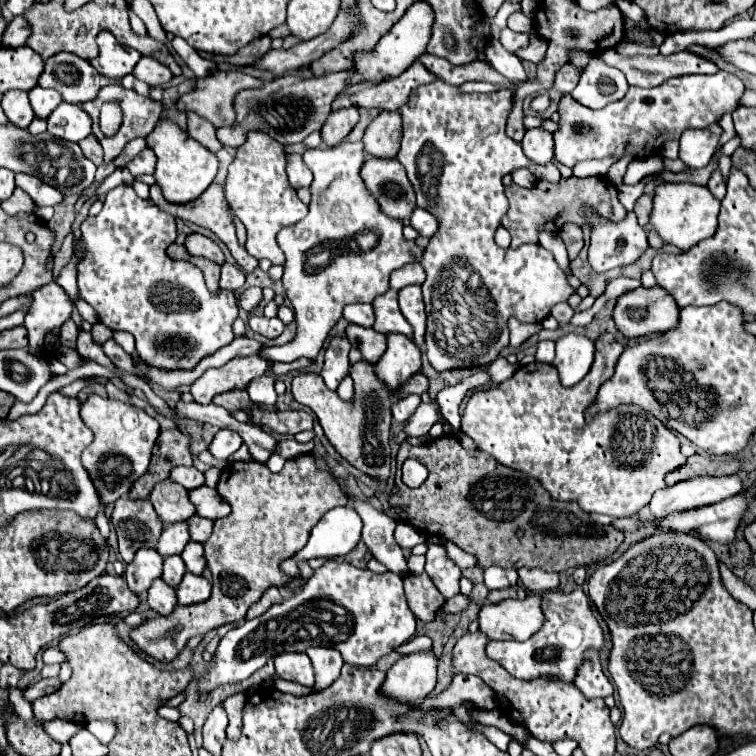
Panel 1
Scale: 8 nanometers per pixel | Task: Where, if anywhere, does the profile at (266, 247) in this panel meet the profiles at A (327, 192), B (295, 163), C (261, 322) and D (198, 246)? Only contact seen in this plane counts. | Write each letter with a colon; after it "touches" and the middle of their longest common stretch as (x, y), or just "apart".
A: touches (286, 227)
B: touches (287, 175)
C: apart
D: apart

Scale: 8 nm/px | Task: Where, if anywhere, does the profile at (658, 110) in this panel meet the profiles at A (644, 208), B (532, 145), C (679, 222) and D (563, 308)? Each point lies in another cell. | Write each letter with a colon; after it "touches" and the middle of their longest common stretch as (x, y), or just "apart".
A: apart
B: touches (553, 144)
C: apart
D: apart

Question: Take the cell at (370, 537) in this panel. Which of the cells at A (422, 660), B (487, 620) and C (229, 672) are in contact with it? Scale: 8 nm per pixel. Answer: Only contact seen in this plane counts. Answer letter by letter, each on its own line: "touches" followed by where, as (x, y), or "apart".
A: apart
B: apart
C: touches (395, 573)

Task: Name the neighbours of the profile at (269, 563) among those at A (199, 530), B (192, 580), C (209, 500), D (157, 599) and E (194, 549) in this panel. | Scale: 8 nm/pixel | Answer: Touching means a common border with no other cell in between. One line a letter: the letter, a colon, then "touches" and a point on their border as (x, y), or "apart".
A: touches (211, 532)
B: touches (199, 602)
C: touches (226, 502)
D: touches (168, 613)
E: touches (204, 555)

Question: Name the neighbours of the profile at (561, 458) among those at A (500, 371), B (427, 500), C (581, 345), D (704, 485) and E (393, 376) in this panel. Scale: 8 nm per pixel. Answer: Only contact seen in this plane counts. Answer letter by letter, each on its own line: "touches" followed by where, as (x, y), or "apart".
A: touches (507, 378)
B: touches (535, 479)
C: touches (582, 377)
D: touches (655, 491)
E: apart

